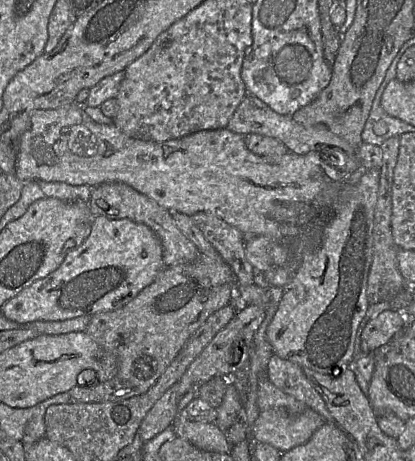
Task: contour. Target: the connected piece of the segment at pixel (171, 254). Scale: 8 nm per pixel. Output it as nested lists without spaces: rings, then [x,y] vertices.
[[[103,183],[92,187],[88,205],[93,216],[104,216],[112,220],[129,219],[148,226],[161,241],[166,267],[192,263],[201,255],[195,245],[176,226],[172,212],[124,183]]]

